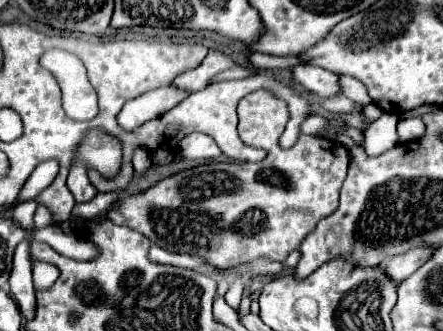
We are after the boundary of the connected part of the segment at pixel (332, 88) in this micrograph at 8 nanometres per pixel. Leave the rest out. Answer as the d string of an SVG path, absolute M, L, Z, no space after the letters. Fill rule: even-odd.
M295 67L293 77L297 83L301 83L307 91L317 93L323 99L329 99L337 93L341 93L339 75L325 71L321 67Z

